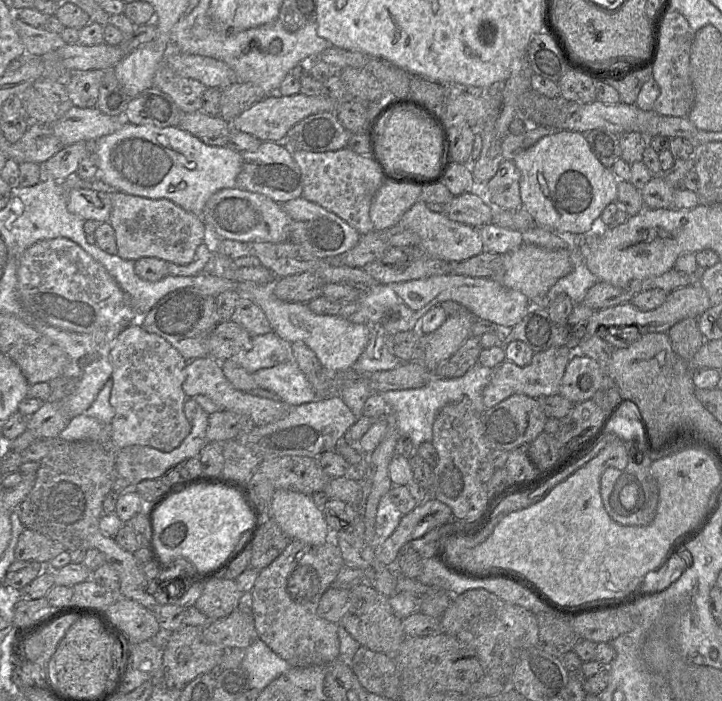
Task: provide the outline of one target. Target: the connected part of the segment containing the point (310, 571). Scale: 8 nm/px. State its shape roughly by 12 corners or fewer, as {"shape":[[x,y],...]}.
{"shape":[[332,538],[291,540],[249,593],[258,638],[292,667],[339,658],[321,597]]}

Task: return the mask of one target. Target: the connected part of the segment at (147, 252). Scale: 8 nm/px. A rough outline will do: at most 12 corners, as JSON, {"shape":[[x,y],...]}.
{"shape":[[112,193],[117,255],[186,265],[202,217],[165,198]]}

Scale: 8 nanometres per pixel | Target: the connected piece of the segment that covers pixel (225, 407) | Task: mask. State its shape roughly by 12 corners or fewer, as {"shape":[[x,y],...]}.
{"shape":[[210,356],[188,362],[187,398],[206,396],[221,411],[249,416],[254,426],[281,419],[282,400],[237,390]]}

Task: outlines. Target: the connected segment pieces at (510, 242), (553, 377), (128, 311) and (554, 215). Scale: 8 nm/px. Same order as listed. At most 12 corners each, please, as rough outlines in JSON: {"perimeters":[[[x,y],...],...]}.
{"perimeters":[[[487,223],[484,250],[504,254],[523,244],[522,231]],[[552,347],[519,367],[504,361],[482,393],[486,409],[512,395],[558,395],[575,351]],[[41,240],[17,268],[23,310],[92,333],[136,313],[75,242]],[[555,129],[513,159],[523,209],[597,229],[619,179],[585,134]]]}

